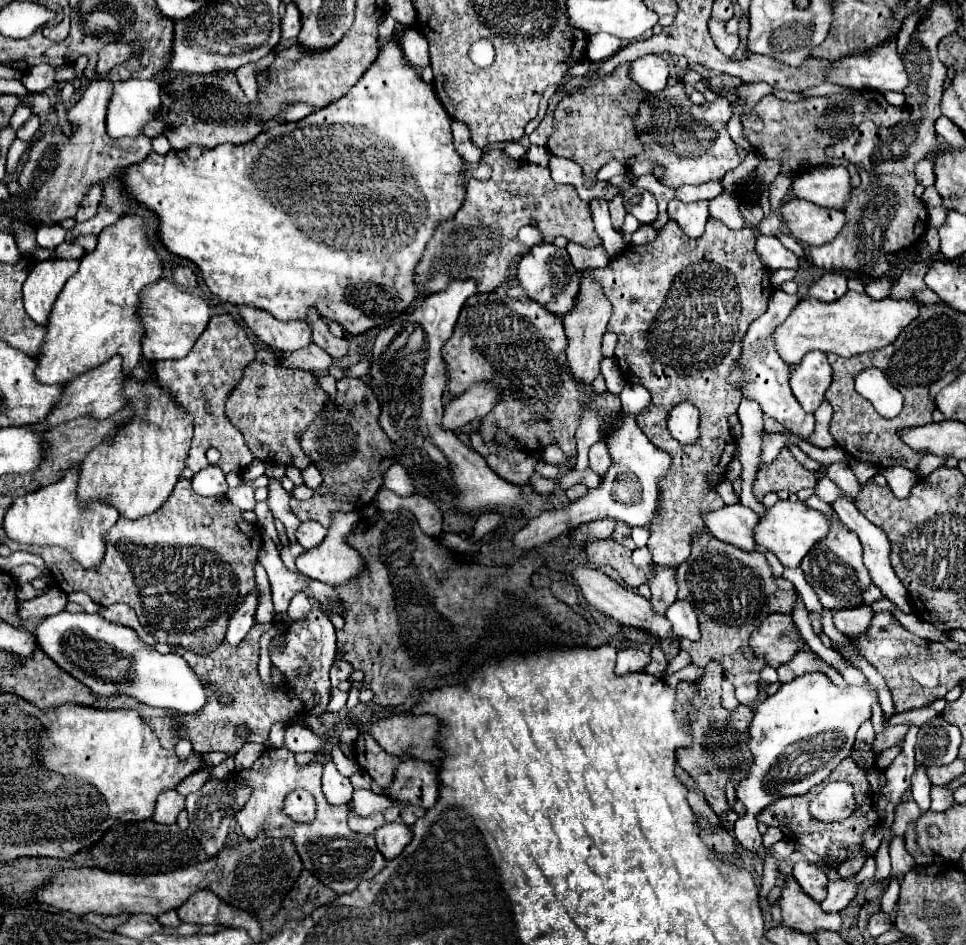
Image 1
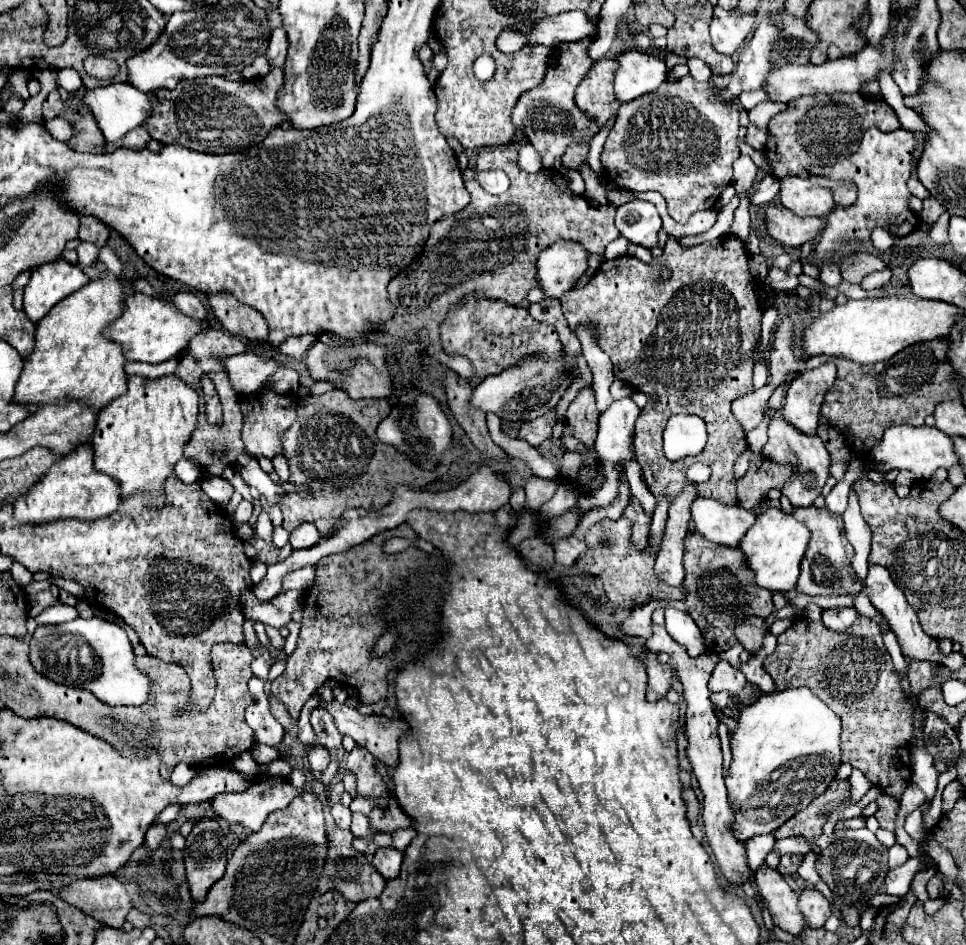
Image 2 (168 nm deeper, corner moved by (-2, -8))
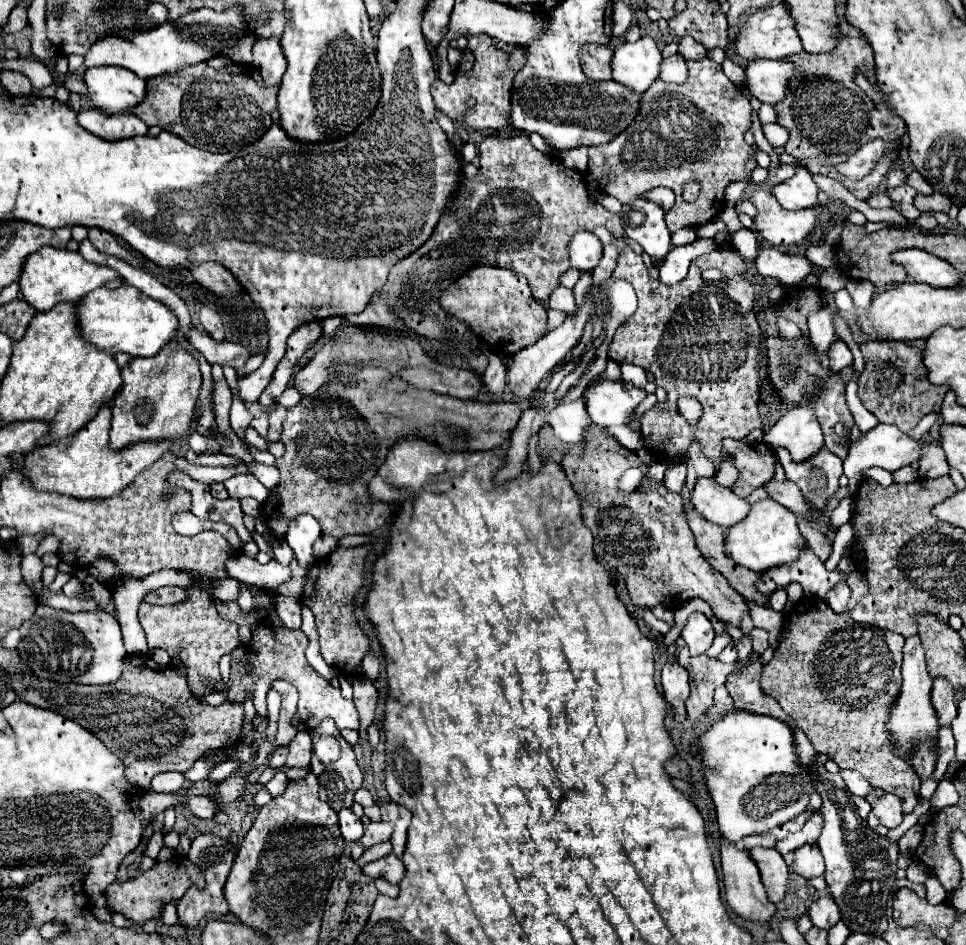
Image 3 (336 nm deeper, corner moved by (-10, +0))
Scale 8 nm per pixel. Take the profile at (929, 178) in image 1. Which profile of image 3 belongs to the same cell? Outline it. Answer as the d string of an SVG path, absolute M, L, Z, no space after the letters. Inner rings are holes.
M912 170L912 172L906 176L906 184L912 186L912 188L916 188L920 194L932 194L932 186L930 186L916 170Z

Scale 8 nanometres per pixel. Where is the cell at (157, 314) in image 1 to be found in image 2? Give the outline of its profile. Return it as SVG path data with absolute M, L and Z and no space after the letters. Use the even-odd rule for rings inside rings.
M132 294L126 300L124 314L112 322L112 326L106 328L106 334L110 340L116 340L124 348L124 356L128 360L148 362L148 364L160 364L170 358L176 358L182 354L182 350L188 346L188 342L202 332L202 322L186 316L180 312L172 300L162 300L146 294Z

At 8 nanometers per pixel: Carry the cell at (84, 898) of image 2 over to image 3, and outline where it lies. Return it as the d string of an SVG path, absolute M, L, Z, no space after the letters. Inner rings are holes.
M174 854L174 856L178 858L170 858L168 862L162 862L162 864L156 862L148 872L140 874L134 880L126 880L122 884L120 882L110 884L106 890L108 908L112 912L124 914L136 924L144 924L148 920L158 920L162 916L162 908L172 900L180 900L190 886L204 888L206 882L204 882L204 874L200 872L200 868L196 868L184 854Z

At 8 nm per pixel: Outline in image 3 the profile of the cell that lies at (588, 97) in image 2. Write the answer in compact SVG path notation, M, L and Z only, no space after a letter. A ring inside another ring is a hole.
M586 44L580 48L580 66L588 78L608 80L612 78L612 48L602 44Z

